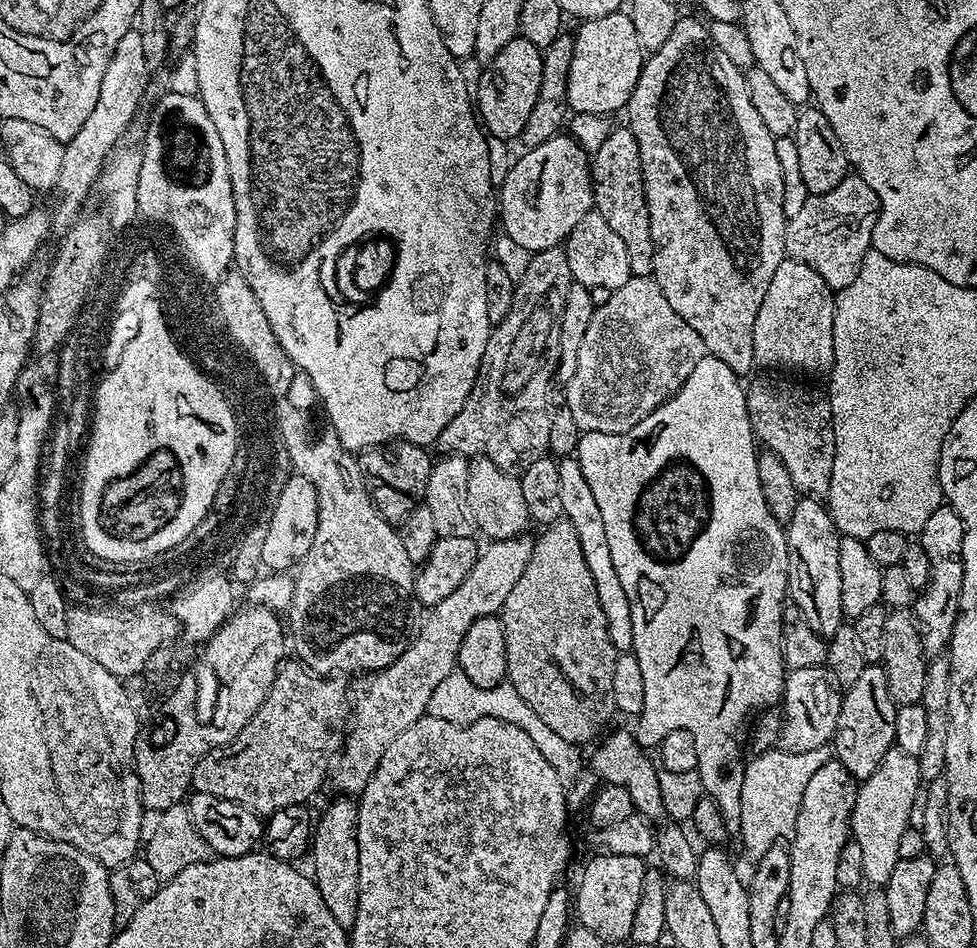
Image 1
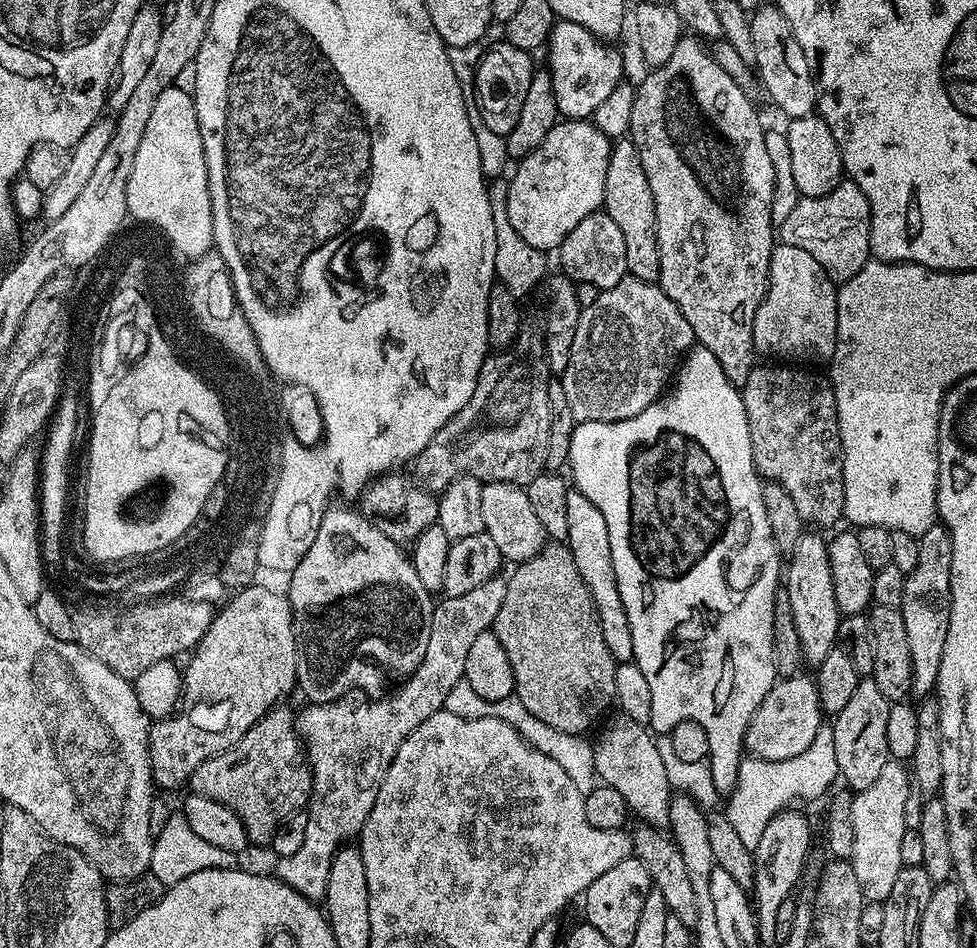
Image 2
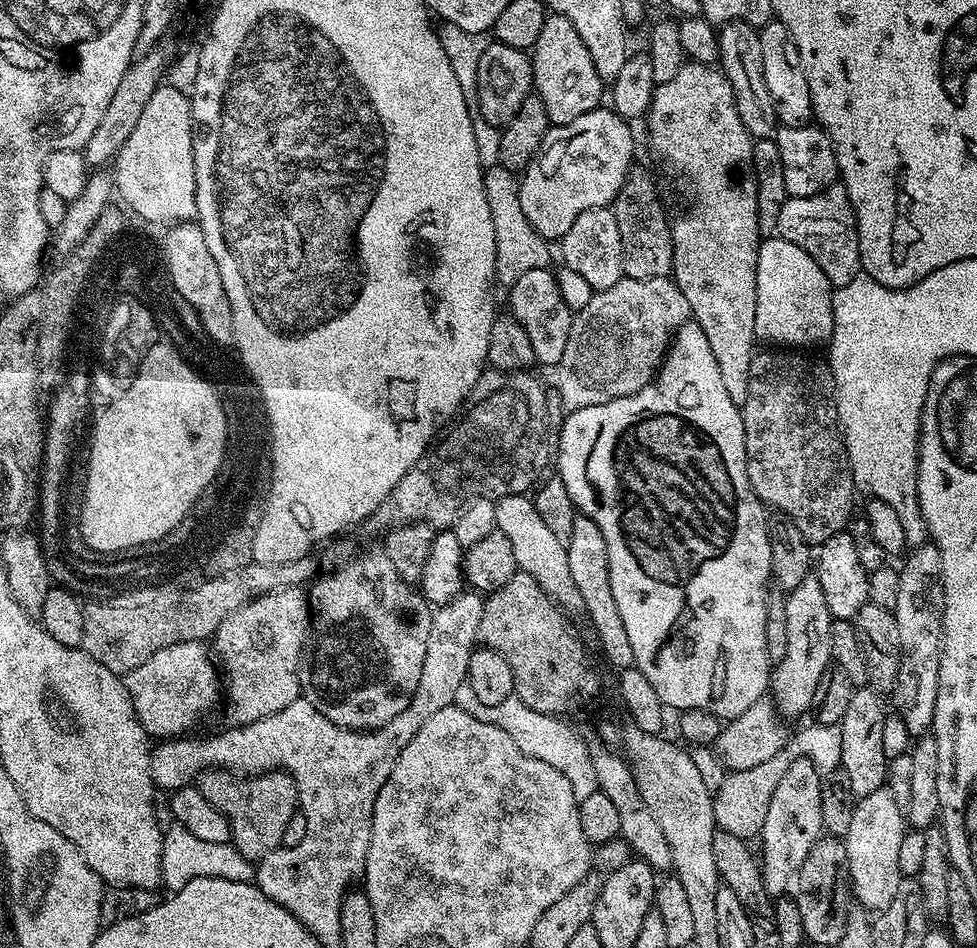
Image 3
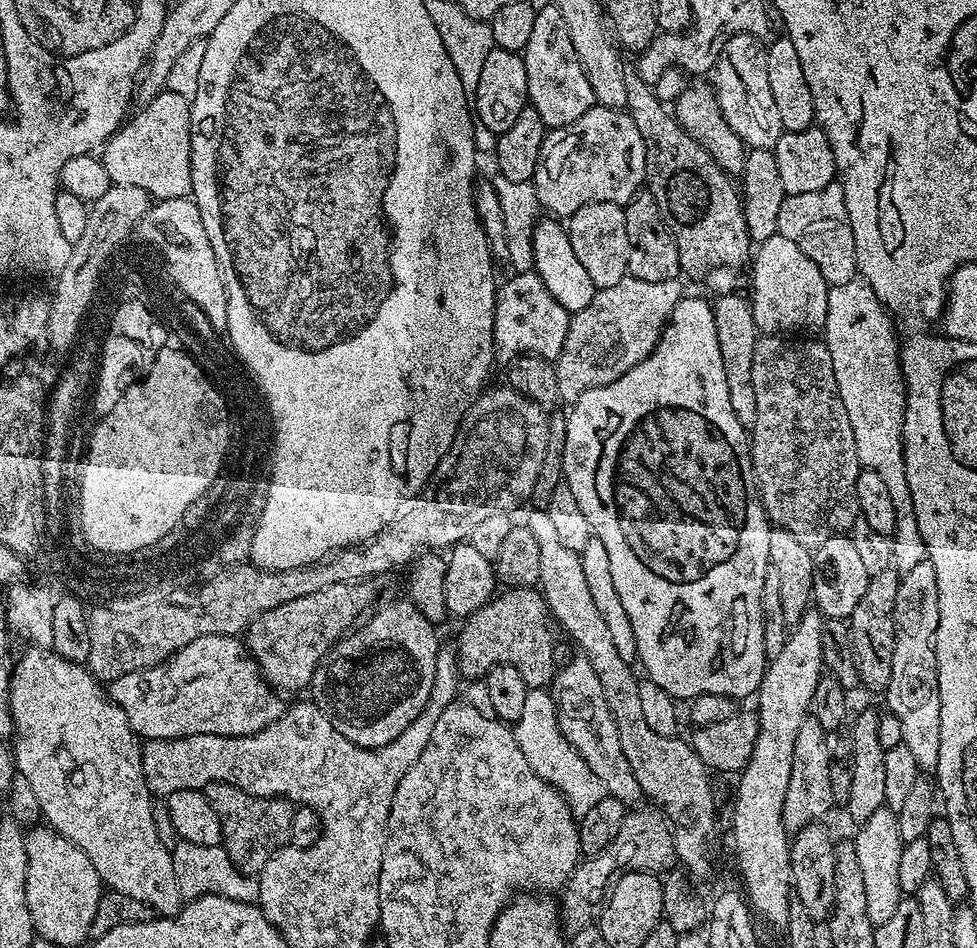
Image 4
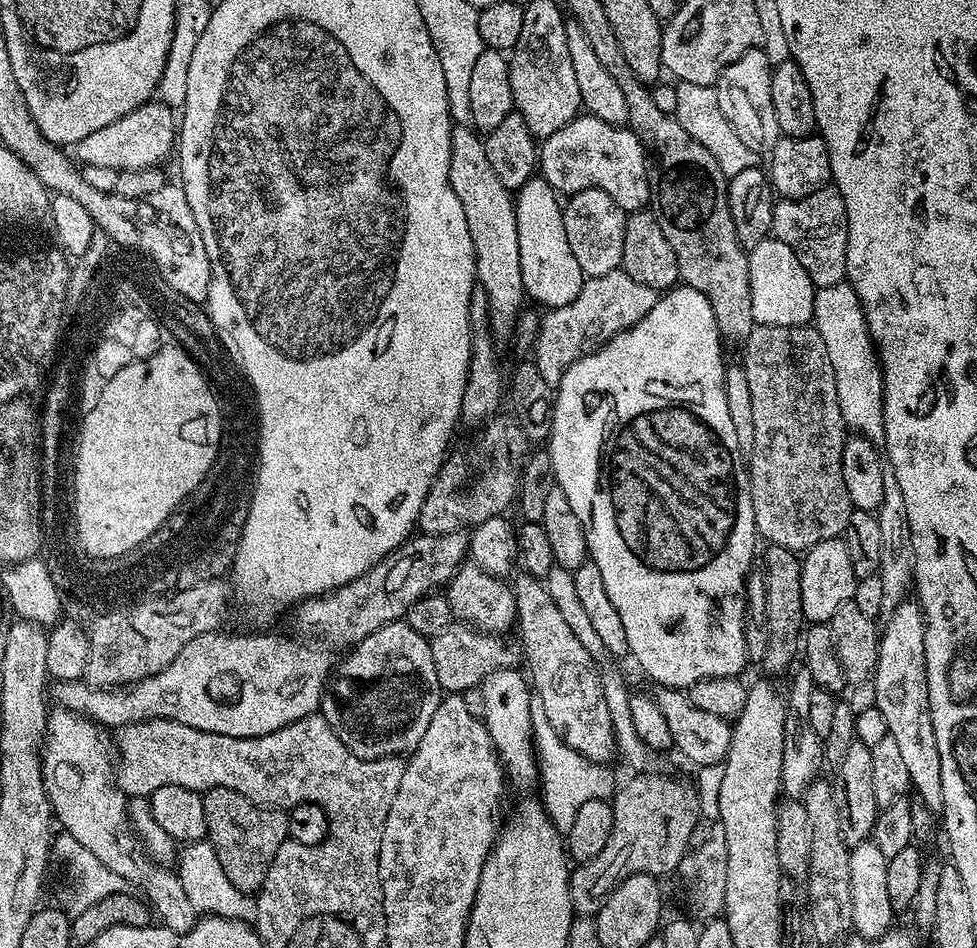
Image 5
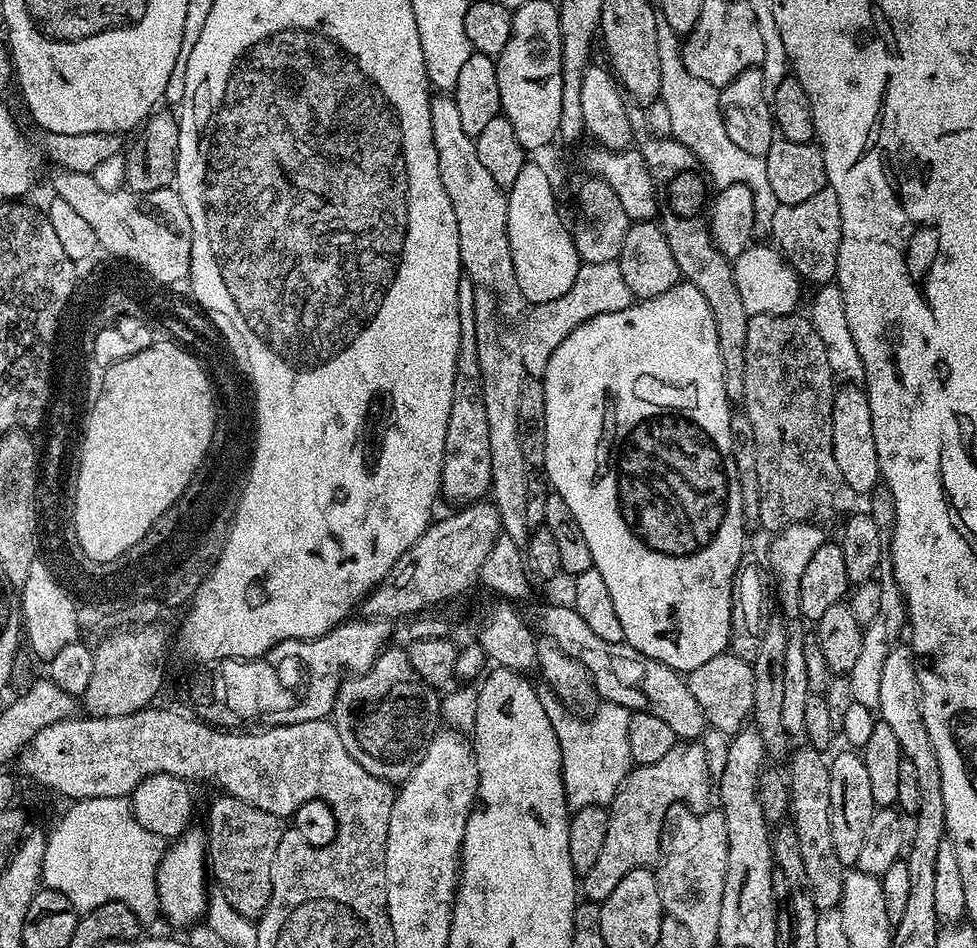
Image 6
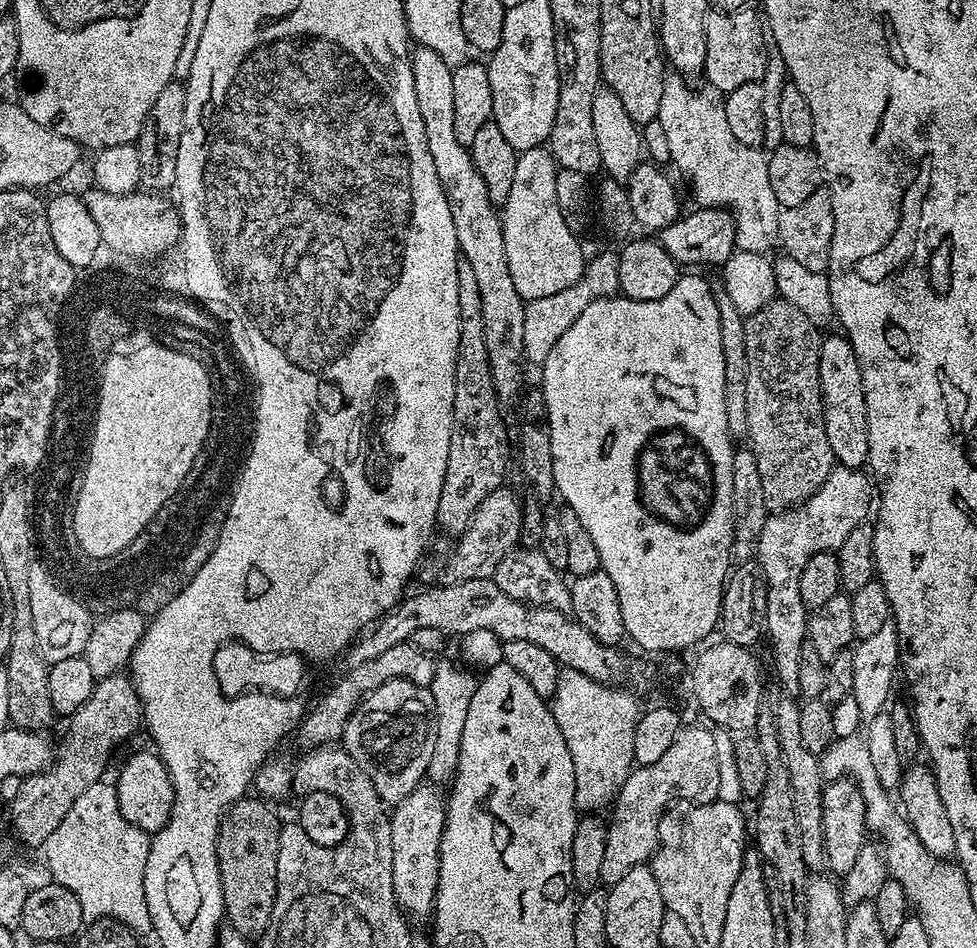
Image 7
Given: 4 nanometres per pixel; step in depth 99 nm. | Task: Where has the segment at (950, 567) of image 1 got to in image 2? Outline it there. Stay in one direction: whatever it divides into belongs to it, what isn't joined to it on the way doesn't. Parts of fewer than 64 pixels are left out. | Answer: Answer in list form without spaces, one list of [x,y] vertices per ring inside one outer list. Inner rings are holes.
[[[936,523],[919,538],[918,564],[906,574],[906,590],[902,590],[900,613],[906,622],[906,638],[910,641],[912,659],[911,695],[924,698],[935,689],[938,666],[942,666],[942,646],[946,646],[946,630],[950,626],[950,534],[943,523]]]

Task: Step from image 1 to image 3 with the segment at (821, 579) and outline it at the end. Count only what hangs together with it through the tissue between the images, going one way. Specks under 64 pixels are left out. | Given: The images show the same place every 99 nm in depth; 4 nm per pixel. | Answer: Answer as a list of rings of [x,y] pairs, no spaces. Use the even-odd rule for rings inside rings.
[[[814,574],[802,578],[798,586],[787,593],[786,650],[785,656],[770,672],[770,699],[781,717],[796,716],[812,708],[814,690],[822,682],[822,674],[832,664],[830,654],[830,626],[834,617],[826,606],[826,594],[822,594],[822,582]]]

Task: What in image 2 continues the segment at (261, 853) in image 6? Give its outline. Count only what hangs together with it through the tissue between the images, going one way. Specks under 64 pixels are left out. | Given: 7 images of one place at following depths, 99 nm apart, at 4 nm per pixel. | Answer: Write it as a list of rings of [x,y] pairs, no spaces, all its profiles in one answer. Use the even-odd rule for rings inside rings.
[[[277,706],[270,709],[259,722],[250,726],[250,730],[246,730],[244,737],[232,748],[206,758],[206,762],[202,762],[202,766],[194,770],[194,774],[187,782],[187,787],[195,795],[217,800],[222,802],[222,806],[234,810],[234,814],[242,818],[242,826],[246,826],[248,842],[252,846],[271,845],[278,826],[282,826],[285,818],[307,809],[308,802],[312,799],[312,770],[302,751],[302,739],[297,731],[294,712],[284,707]]]

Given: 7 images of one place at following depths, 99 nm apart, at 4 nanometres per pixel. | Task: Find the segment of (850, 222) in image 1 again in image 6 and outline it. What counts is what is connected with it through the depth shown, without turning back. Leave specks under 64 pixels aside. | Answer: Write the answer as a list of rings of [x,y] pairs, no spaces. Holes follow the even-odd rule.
[[[825,186],[822,190],[818,190],[818,194],[806,198],[806,202],[777,204],[770,236],[771,239],[776,239],[773,240],[775,247],[783,252],[784,257],[800,276],[801,281],[808,283],[809,280],[812,286],[833,283],[836,279],[836,267],[838,266],[838,242],[842,242],[842,210],[838,210],[838,194],[834,194],[832,188]]]

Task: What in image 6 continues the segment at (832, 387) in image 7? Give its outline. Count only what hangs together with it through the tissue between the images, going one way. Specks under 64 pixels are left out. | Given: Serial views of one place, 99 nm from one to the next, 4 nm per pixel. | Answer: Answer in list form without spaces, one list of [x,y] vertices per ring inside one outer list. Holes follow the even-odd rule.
[[[840,386],[835,389],[832,398],[832,445],[834,446],[834,462],[838,462],[838,474],[845,489],[852,492],[871,494],[881,483],[878,466],[878,450],[874,446],[874,422],[870,422],[870,402],[868,393],[860,386]]]

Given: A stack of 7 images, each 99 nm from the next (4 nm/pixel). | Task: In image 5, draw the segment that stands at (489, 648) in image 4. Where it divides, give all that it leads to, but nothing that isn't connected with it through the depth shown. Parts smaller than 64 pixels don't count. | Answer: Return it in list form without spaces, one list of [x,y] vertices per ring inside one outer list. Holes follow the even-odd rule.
[[[453,622],[450,626],[446,626],[446,630],[442,630],[442,634],[431,637],[434,674],[438,674],[441,689],[448,694],[463,694],[469,692],[472,688],[480,688],[484,679],[490,674],[494,674],[494,670],[516,668],[522,660],[522,649],[515,639],[507,640],[508,638],[504,634],[481,632],[480,629],[463,622]]]

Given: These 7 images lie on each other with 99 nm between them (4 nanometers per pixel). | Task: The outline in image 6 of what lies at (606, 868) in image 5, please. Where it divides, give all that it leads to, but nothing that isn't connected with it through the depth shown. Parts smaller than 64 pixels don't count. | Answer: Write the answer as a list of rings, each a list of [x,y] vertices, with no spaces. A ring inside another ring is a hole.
[[[678,742],[658,762],[633,767],[618,794],[607,805],[606,843],[594,866],[582,876],[585,901],[602,902],[618,887],[630,870],[652,868],[662,859],[664,815],[670,806],[684,804],[692,812],[706,812],[714,804],[714,779],[707,768],[707,752],[700,742]]]

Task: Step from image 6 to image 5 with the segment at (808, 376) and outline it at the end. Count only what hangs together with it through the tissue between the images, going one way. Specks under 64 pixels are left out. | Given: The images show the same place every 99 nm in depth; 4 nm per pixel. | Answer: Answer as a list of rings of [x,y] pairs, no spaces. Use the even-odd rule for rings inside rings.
[[[757,324],[750,330],[747,340],[743,341],[744,357],[742,363],[746,374],[746,383],[750,386],[750,399],[754,406],[754,446],[746,460],[748,485],[752,488],[752,505],[754,506],[754,522],[761,541],[777,544],[786,550],[803,554],[818,542],[826,542],[843,537],[846,522],[850,522],[850,514],[854,511],[850,502],[850,494],[846,494],[846,482],[842,479],[842,450],[846,439],[846,425],[842,418],[842,410],[838,406],[838,386],[834,382],[834,366],[830,366],[830,354],[826,354],[826,342],[822,342],[822,334],[818,334],[815,326],[766,326]]]

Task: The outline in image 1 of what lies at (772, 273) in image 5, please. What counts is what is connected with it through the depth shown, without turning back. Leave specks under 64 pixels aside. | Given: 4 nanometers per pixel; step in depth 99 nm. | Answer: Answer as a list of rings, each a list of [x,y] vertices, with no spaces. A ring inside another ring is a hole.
[[[786,258],[778,270],[774,270],[774,278],[770,278],[770,290],[766,290],[766,298],[762,298],[762,310],[758,310],[758,318],[754,320],[754,354],[757,365],[781,364],[784,368],[797,368],[800,372],[831,372],[834,362],[835,309],[833,289],[822,282],[818,273],[802,262]]]

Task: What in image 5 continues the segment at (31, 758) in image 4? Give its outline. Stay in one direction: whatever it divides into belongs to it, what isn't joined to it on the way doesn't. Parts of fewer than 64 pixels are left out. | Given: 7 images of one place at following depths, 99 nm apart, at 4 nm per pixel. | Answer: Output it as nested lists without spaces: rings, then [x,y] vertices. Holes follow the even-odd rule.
[[[56,710],[49,715],[48,730],[42,745],[42,763],[44,765],[44,785],[52,814],[57,825],[60,824],[65,833],[73,836],[79,844],[86,846],[102,866],[114,870],[125,882],[137,884],[135,887],[142,893],[152,909],[155,919],[161,925],[175,932],[188,932],[196,925],[198,915],[182,888],[175,871],[169,870],[163,864],[156,864],[138,847],[137,841],[130,835],[128,823],[129,797],[116,785],[116,770],[118,753],[113,733],[99,725],[95,720],[87,720],[85,716],[75,716],[72,712]]]

